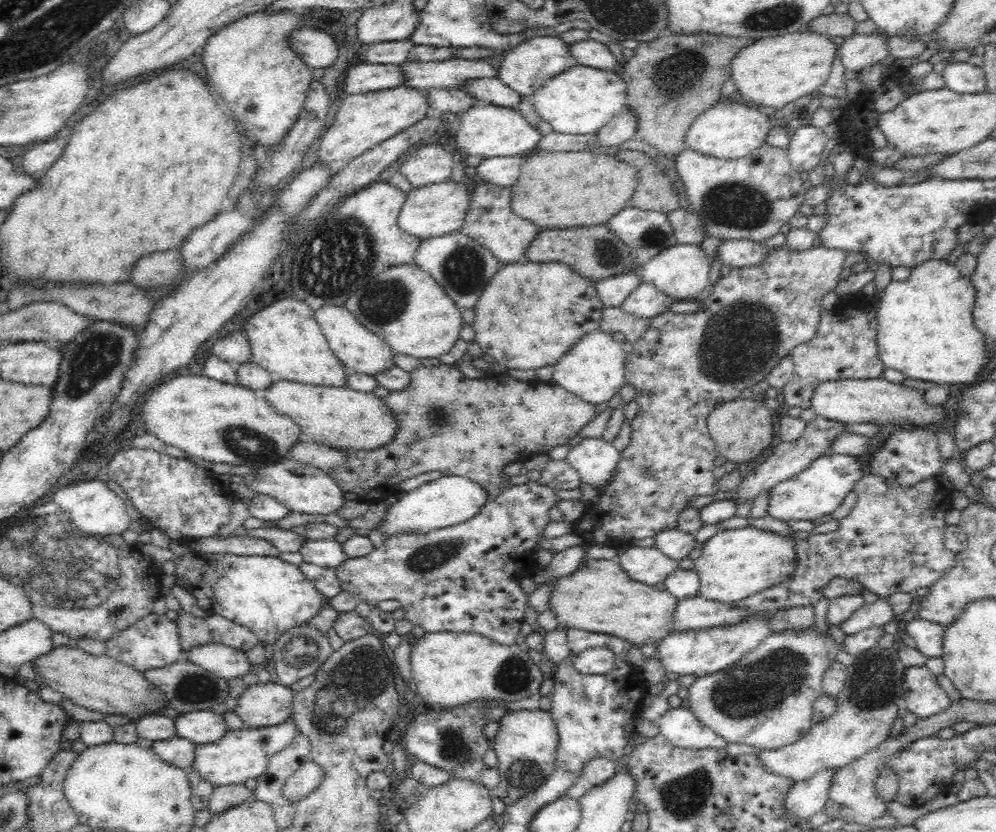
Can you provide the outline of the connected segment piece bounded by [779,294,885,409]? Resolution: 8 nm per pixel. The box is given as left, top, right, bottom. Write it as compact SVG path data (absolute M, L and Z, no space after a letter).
M861 295L842 297L835 308L823 310L814 338L795 346L790 355L794 361L794 374L780 392L785 404L790 407L808 409L811 396L818 384L827 380L877 379L885 371L877 351L876 310L869 310L866 298Z

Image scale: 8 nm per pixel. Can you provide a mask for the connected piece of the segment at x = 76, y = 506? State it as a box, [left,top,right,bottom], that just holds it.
[54,479,131,535]

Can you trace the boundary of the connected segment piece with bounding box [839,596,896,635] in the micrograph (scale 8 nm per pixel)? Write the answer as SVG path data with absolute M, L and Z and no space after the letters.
M880 596L874 604L864 604L854 612L851 618L839 627L845 635L852 635L865 629L882 627L896 618L887 597Z

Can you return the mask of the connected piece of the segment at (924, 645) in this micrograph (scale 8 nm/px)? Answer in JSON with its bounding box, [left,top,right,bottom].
[906,619,946,658]

